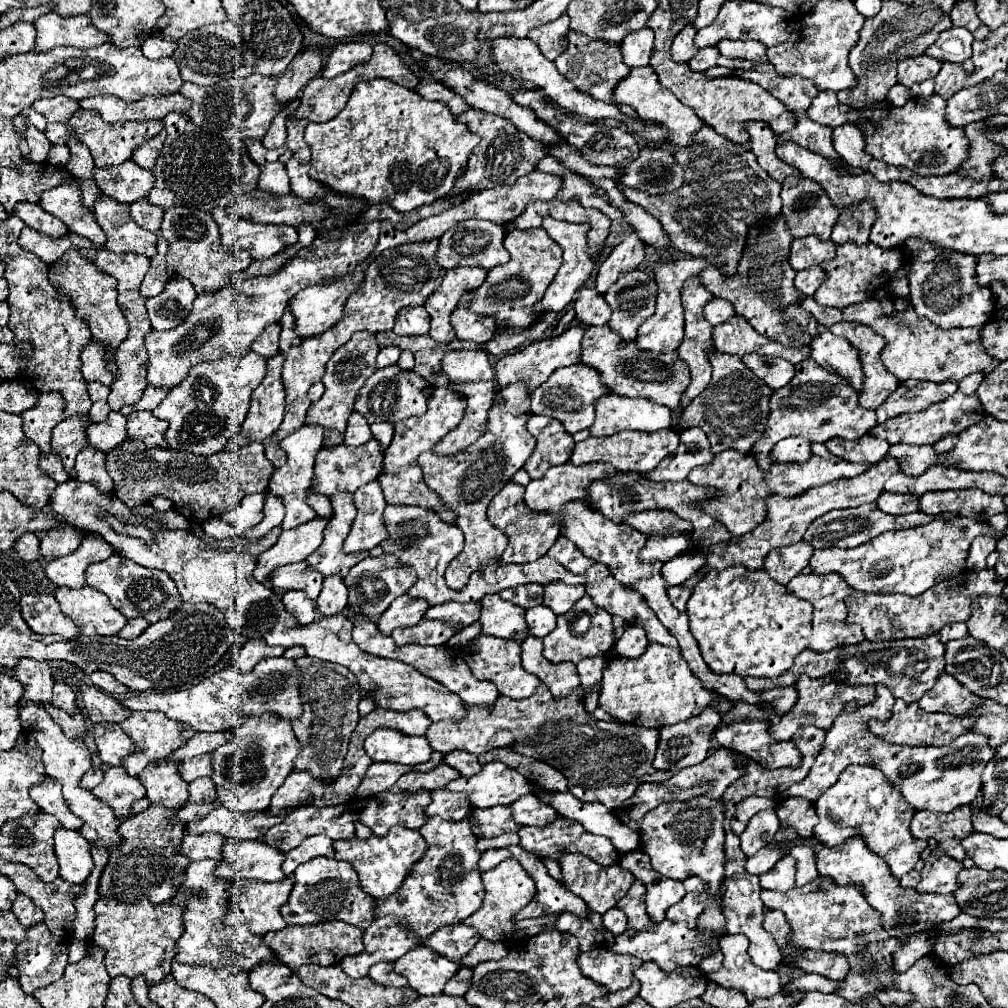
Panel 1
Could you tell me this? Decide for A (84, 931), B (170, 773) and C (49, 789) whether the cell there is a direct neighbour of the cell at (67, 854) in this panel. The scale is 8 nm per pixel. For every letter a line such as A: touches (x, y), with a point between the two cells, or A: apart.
A: touches (87, 877)
B: apart
C: touches (69, 828)

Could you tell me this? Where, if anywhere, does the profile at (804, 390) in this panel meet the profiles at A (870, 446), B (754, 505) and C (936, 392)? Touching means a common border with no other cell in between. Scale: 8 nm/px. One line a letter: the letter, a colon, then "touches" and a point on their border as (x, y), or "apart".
A: touches (846, 437)
B: touches (757, 464)
C: touches (876, 416)

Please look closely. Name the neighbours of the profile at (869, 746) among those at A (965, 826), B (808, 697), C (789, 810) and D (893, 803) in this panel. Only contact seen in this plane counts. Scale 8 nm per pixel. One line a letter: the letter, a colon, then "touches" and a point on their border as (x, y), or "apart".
A: touches (943, 812)
B: touches (869, 703)
C: touches (800, 796)
D: touches (881, 772)

